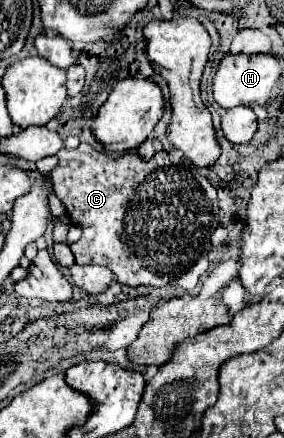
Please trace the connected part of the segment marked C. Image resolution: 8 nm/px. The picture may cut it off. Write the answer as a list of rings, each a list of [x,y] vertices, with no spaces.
[[[79,144],[75,150],[59,150],[57,158],[59,164],[49,174],[55,194],[63,202],[71,224],[83,230],[83,236],[71,244],[77,264],[107,266],[117,276],[117,282],[129,286],[167,286],[211,250],[209,236],[219,226],[217,190],[189,160],[173,162],[165,150],[157,152],[147,162],[135,152],[111,158],[89,144]]]

